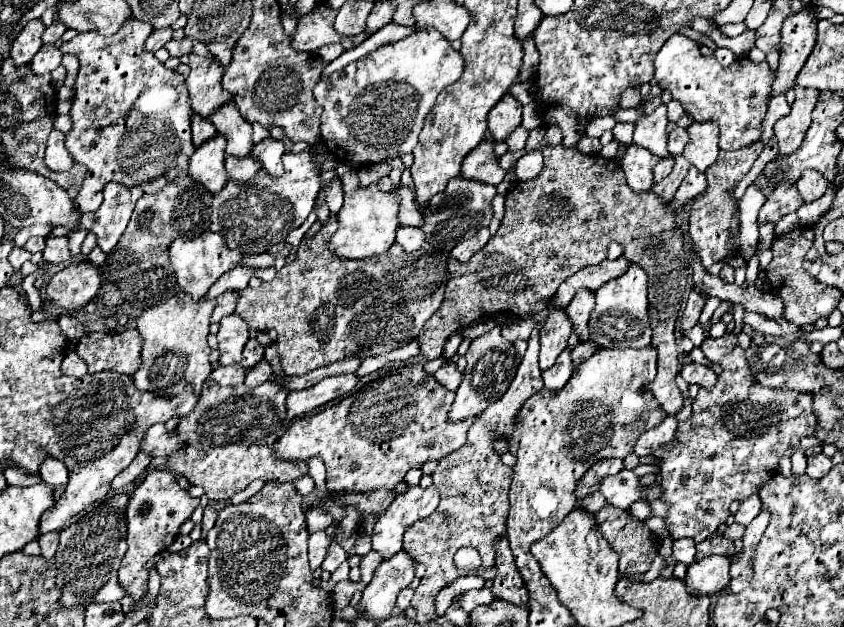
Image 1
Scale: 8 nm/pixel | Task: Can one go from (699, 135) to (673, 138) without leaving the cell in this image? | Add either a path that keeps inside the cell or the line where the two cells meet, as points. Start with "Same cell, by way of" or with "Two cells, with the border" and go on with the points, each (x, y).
Two cells, with the border (682, 155), (684, 147), (686, 147), (689, 141), (689, 133), (687, 129)

